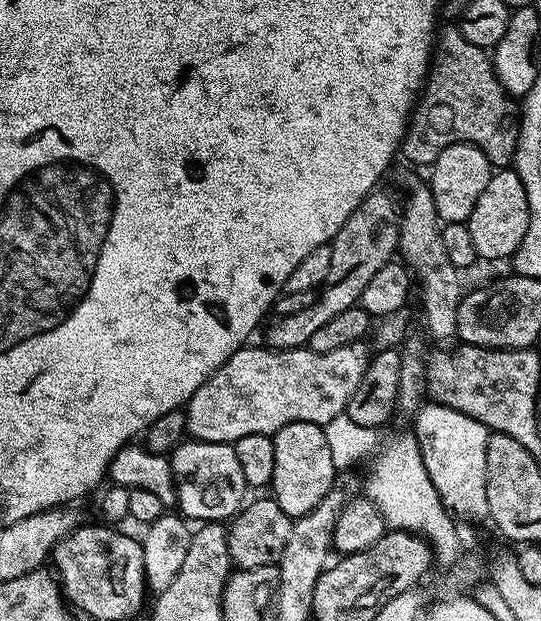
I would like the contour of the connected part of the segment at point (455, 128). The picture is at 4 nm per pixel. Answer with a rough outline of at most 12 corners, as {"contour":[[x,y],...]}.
{"contour":[[443,27],[399,153],[468,142],[513,165],[517,103],[489,51]]}

